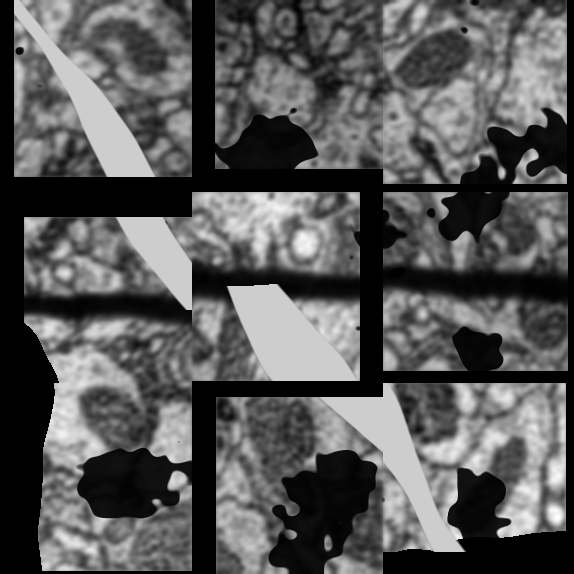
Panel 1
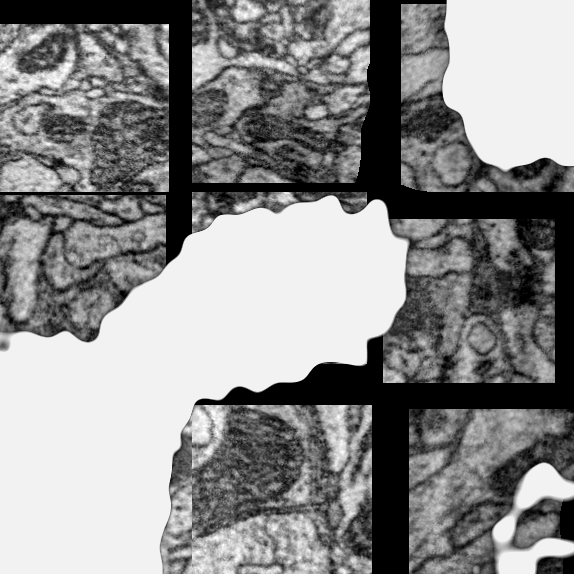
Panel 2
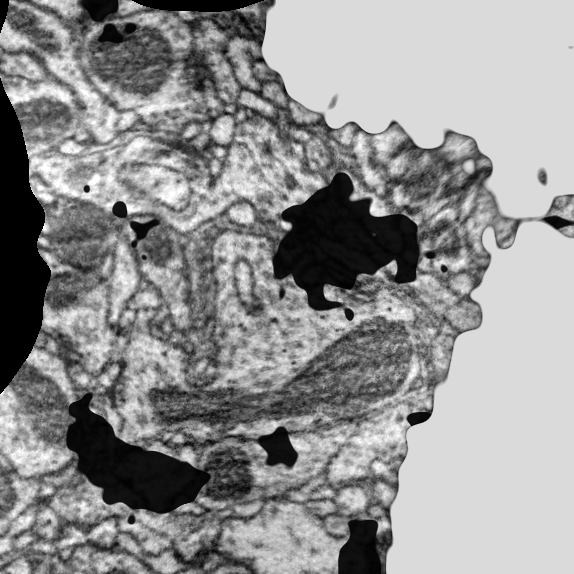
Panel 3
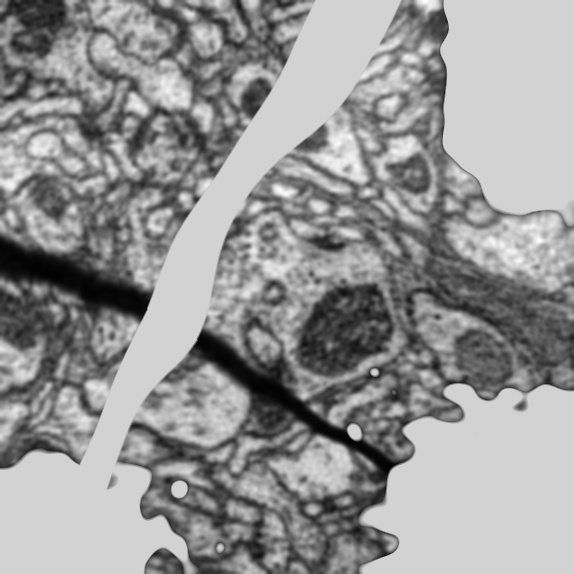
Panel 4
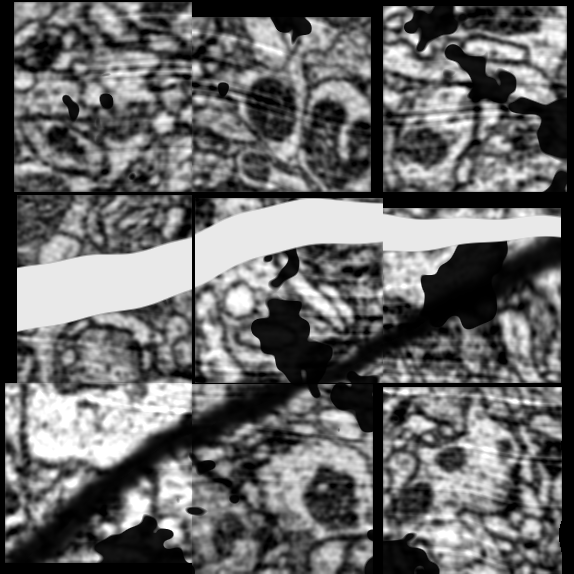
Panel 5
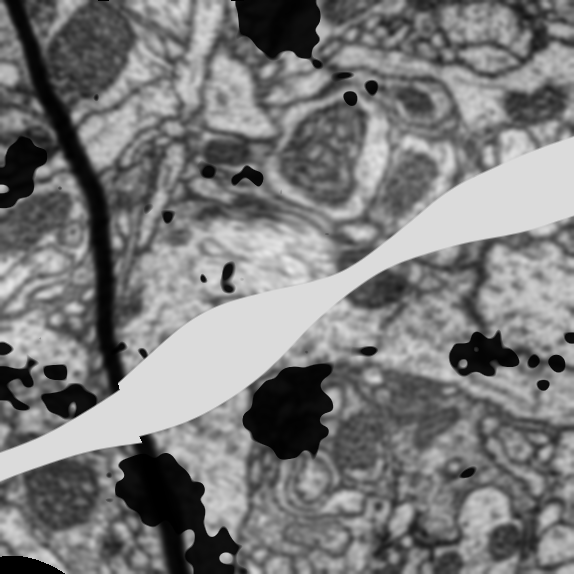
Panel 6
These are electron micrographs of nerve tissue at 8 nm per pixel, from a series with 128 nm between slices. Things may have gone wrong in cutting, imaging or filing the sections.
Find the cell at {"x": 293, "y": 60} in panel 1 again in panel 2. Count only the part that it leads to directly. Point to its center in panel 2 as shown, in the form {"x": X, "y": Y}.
{"x": 148, "y": 208}

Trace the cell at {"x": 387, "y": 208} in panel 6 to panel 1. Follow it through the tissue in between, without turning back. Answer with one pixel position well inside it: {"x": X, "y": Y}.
{"x": 550, "y": 58}

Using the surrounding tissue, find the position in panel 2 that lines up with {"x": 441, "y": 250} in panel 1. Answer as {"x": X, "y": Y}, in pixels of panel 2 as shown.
{"x": 317, "y": 464}

